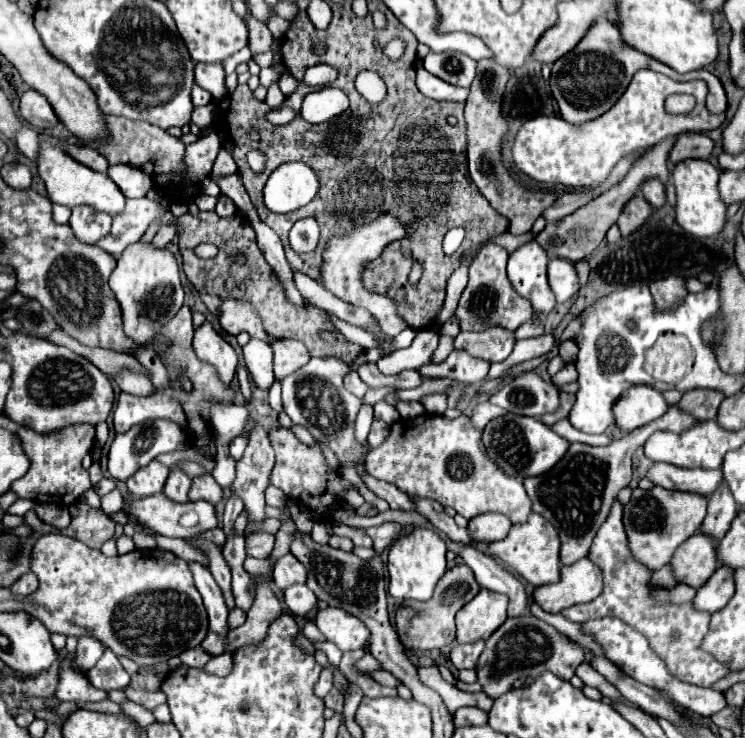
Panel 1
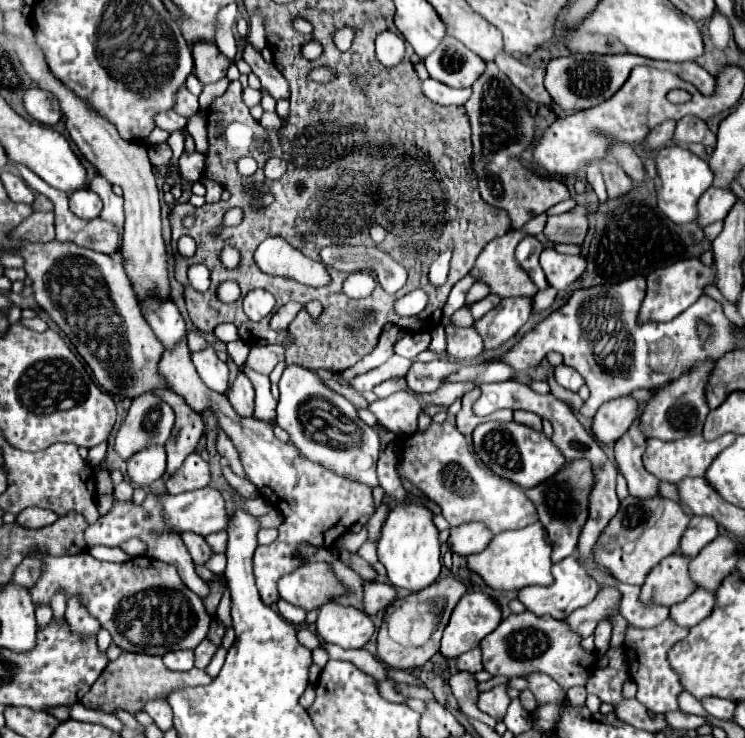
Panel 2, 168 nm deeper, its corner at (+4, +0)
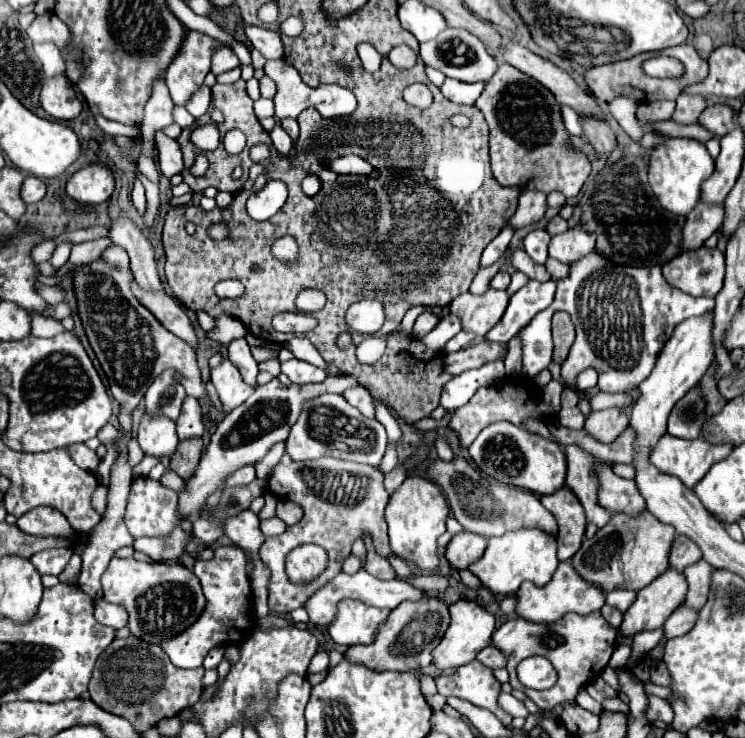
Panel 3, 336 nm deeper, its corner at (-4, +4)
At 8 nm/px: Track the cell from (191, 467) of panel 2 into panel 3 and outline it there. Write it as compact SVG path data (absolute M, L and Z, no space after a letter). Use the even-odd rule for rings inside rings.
M190 438L190 440L182 440L176 448L176 452L172 454L172 460L170 460L170 468L182 476L182 478L188 478L198 460L202 456L202 440L200 438Z

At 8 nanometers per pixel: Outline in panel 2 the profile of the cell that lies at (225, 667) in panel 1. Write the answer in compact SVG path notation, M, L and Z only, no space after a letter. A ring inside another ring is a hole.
M122 652L122 656L114 662L108 662L108 666L104 668L104 672L100 674L100 678L92 684L92 688L88 690L88 694L82 698L82 702L88 708L100 708L104 712L114 712L116 708L124 708L130 714L140 712L144 700L152 700L152 698L166 698L168 692L172 692L172 688L178 686L198 686L198 684L210 684L212 676L206 674L206 670L186 670L186 672L172 672L168 668L164 668L162 658L160 656L146 656L146 654L132 654L132 652Z

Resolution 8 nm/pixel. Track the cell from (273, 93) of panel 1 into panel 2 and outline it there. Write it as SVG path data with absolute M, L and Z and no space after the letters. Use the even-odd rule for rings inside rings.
M264 112L260 118L260 124L266 130L274 130L274 128L282 128L282 118L276 112Z

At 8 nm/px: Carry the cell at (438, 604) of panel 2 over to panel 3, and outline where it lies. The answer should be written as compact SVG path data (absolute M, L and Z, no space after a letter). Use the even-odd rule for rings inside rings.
M426 594L418 602L402 602L398 608L394 608L390 616L378 626L374 642L368 646L348 646L344 658L352 664L362 664L374 672L408 672L412 668L426 668L432 662L432 648L436 648L436 644L442 640L448 624L448 606L440 598Z

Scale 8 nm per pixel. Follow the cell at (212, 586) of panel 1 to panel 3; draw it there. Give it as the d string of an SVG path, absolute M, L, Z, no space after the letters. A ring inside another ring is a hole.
M134 478L126 506L126 528L132 538L164 536L176 528L178 494L158 480Z

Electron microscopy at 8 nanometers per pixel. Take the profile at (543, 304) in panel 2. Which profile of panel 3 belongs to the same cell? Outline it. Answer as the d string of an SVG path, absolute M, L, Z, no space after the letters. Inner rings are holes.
M548 258L548 260L546 260L546 268L548 268L548 272L552 274L552 280L564 278L564 276L568 274L568 266L562 264L562 262L558 262L558 260L554 260L554 258Z

